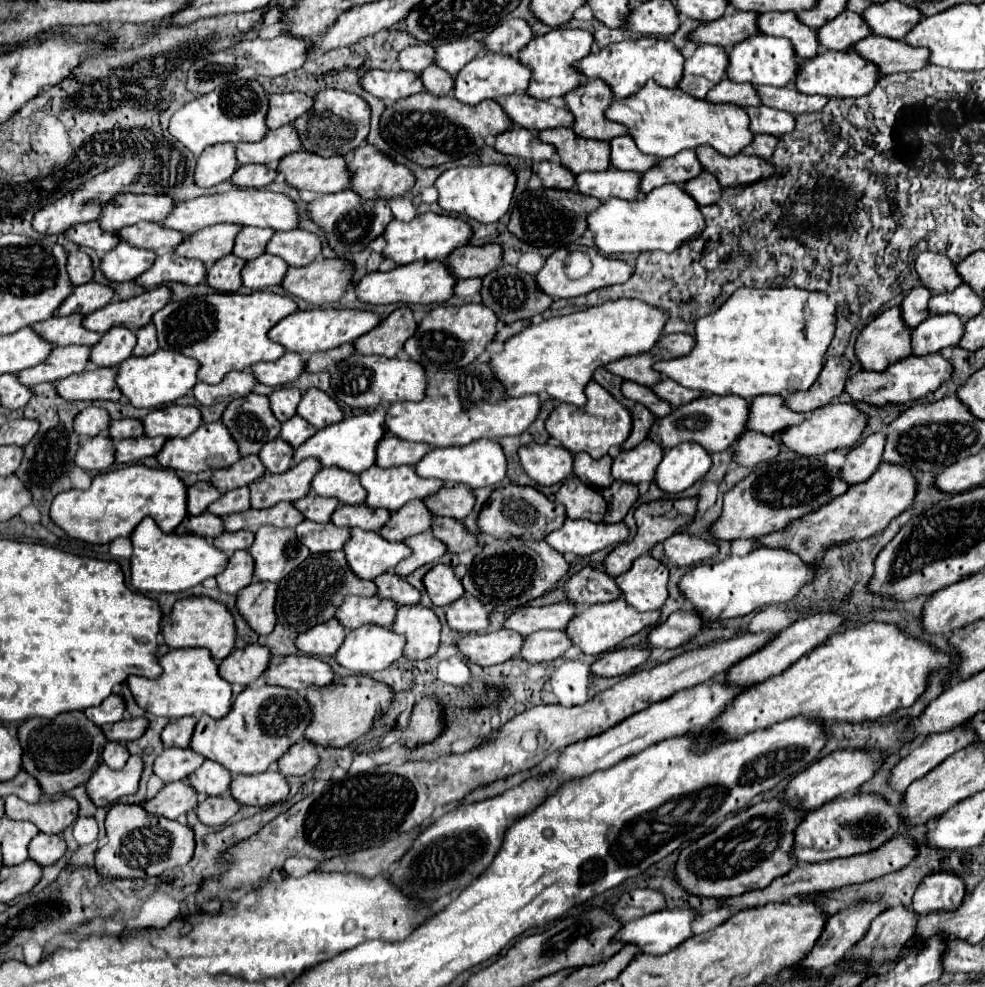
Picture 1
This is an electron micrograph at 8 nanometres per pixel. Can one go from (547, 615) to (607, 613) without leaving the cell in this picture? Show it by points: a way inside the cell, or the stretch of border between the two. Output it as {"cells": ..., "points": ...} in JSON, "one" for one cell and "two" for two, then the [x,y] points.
{"cells":"two","points":[[564,631],[564,629],[567,627],[567,624],[569,623],[569,620],[572,620],[573,616],[577,615],[578,608]]}

